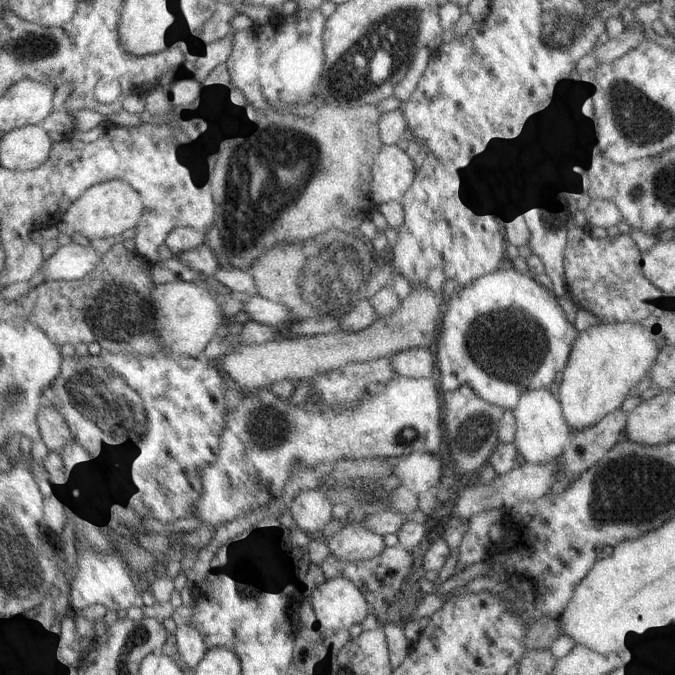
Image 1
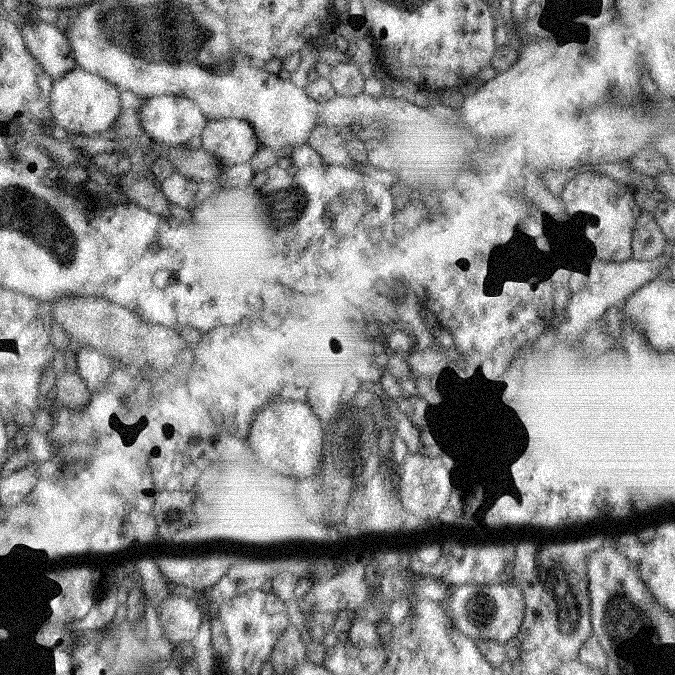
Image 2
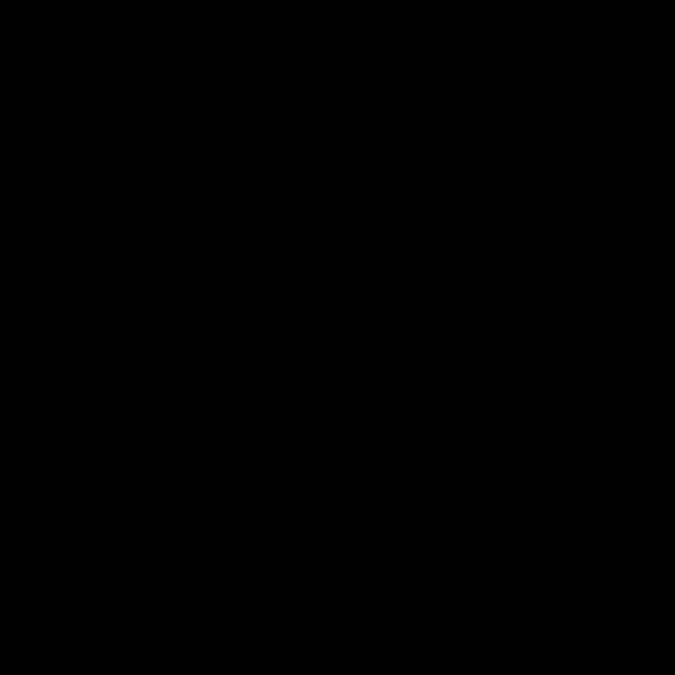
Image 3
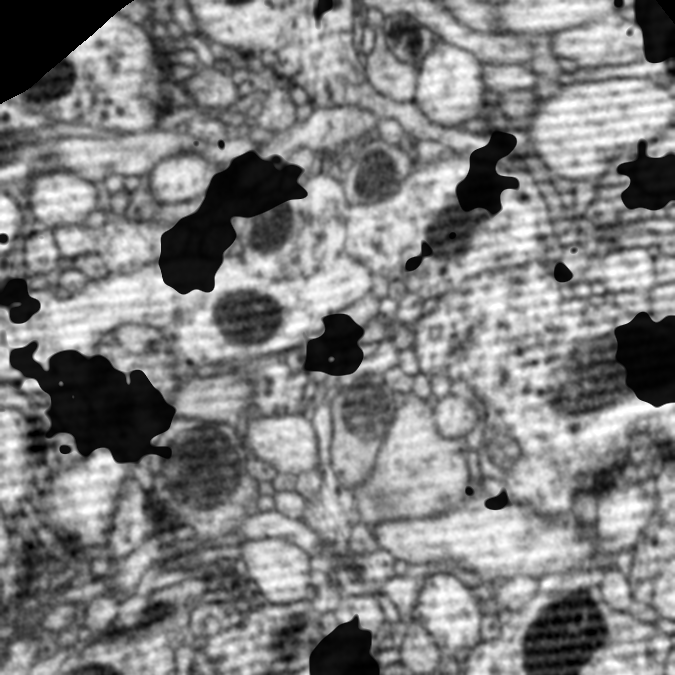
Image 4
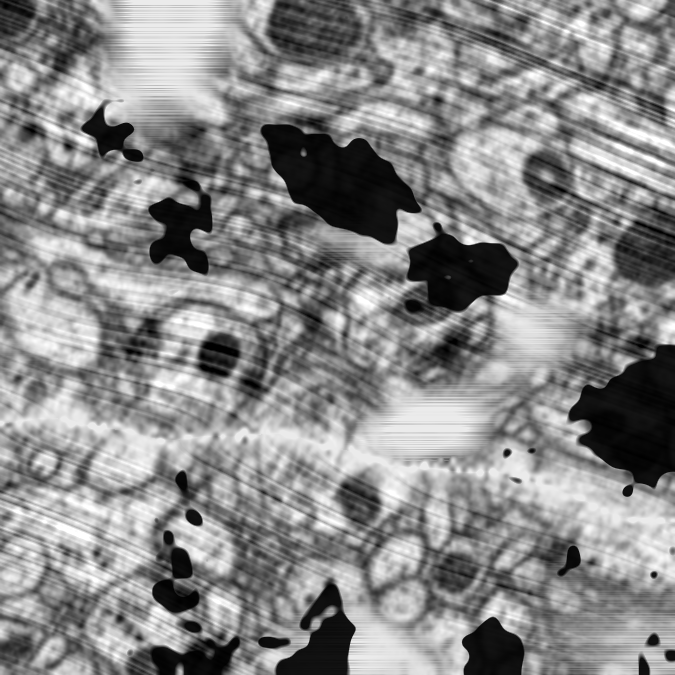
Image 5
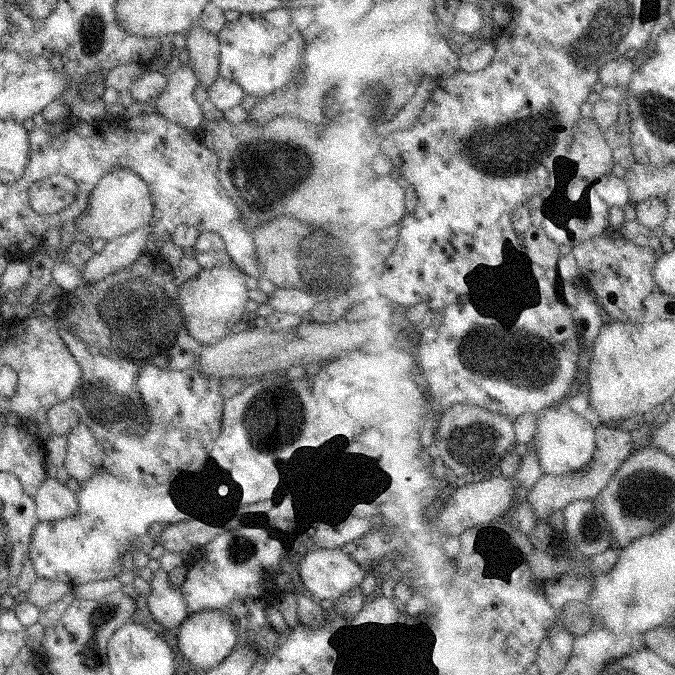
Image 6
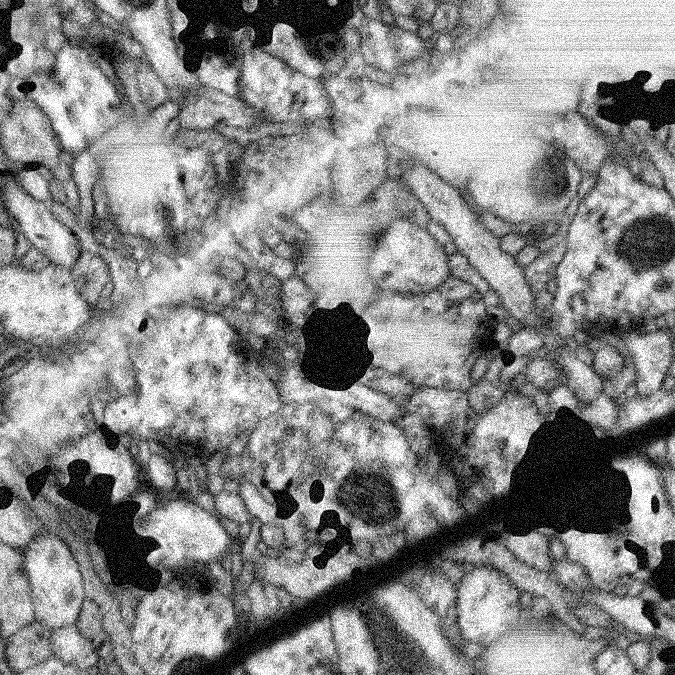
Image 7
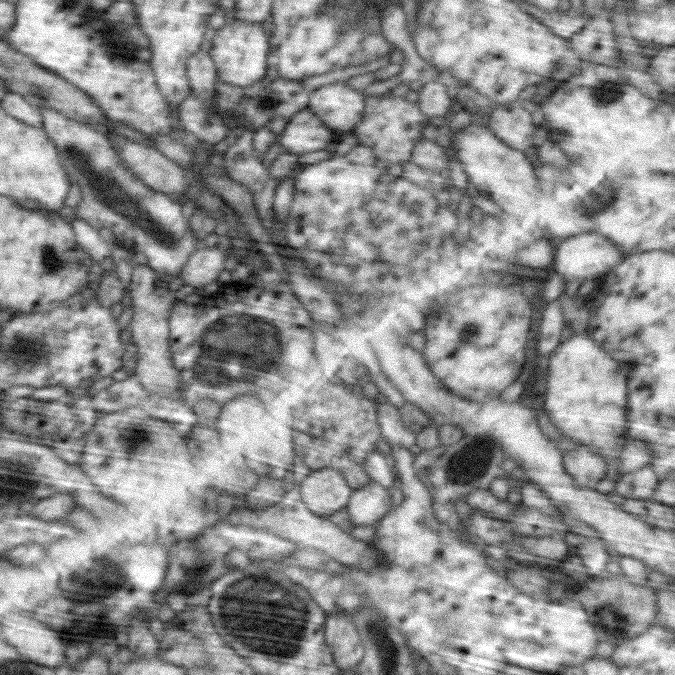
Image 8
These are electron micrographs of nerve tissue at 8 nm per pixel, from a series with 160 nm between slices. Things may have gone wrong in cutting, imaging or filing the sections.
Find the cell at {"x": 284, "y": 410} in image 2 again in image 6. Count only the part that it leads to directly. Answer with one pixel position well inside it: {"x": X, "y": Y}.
{"x": 212, "y": 301}

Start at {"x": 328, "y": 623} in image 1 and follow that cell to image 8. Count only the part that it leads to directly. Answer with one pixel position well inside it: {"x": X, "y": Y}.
{"x": 306, "y": 133}

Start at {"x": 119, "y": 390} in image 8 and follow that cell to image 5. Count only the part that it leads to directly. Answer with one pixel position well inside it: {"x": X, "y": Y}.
{"x": 518, "y": 233}

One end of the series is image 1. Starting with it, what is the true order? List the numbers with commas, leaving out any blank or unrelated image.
1, 6, 4, 2, 7, 5, 8

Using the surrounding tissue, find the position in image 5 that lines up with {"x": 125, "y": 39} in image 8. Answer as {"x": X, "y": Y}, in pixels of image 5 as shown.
{"x": 616, "y": 590}

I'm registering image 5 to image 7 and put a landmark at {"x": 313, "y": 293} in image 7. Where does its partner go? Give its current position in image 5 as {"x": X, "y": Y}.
{"x": 318, "y": 276}

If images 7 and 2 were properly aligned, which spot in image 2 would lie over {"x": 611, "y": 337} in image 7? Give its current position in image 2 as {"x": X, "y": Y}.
{"x": 84, "y": 443}

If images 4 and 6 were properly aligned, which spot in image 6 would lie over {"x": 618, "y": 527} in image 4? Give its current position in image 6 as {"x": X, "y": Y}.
{"x": 431, "y": 27}

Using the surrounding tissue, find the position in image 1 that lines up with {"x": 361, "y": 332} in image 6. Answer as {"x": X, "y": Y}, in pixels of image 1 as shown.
{"x": 370, "y": 344}

